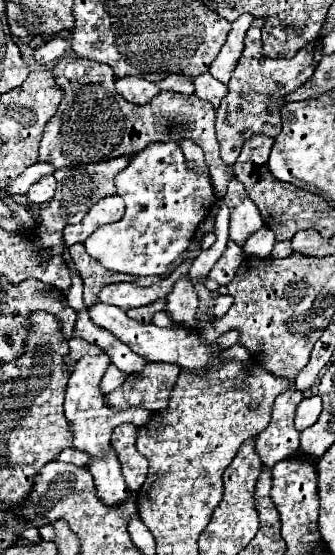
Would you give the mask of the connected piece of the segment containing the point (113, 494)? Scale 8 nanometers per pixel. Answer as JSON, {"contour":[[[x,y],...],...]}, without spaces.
{"contour":[[[105,352],[98,355],[87,355],[81,358],[75,366],[73,372],[69,376],[69,384],[67,384],[67,394],[65,394],[65,414],[69,416],[69,424],[73,426],[73,446],[77,450],[87,452],[93,458],[91,464],[91,474],[95,478],[95,486],[97,486],[97,494],[101,498],[101,502],[107,502],[107,506],[113,506],[117,502],[123,502],[129,496],[129,488],[124,478],[121,478],[121,464],[119,458],[111,446],[111,432],[115,426],[123,424],[123,422],[131,422],[137,426],[145,426],[145,422],[149,422],[151,412],[147,408],[141,406],[131,406],[131,408],[123,408],[123,410],[113,410],[113,406],[107,404],[105,394],[101,394],[101,378],[105,373],[107,366],[111,363],[111,359]]]}

